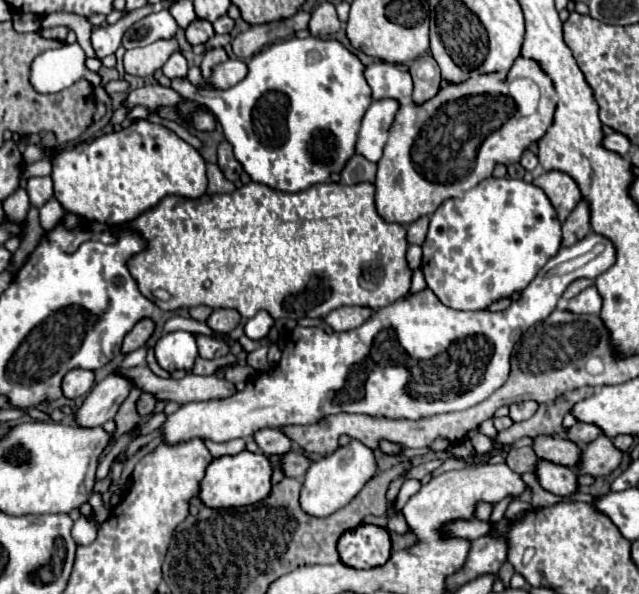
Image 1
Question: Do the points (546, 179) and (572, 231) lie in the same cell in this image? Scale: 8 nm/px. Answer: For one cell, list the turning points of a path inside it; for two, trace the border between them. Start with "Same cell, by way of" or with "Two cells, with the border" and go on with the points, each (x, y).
Two cells, with the border (561, 223), (566, 221), (570, 213), (578, 206), (578, 203), (582, 201)

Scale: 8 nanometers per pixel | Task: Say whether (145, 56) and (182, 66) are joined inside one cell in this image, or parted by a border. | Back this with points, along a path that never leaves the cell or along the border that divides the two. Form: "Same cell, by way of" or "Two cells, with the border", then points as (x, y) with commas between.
Two cells, with the border (160, 72), (164, 63), (170, 58), (170, 55), (174, 51), (179, 50)

